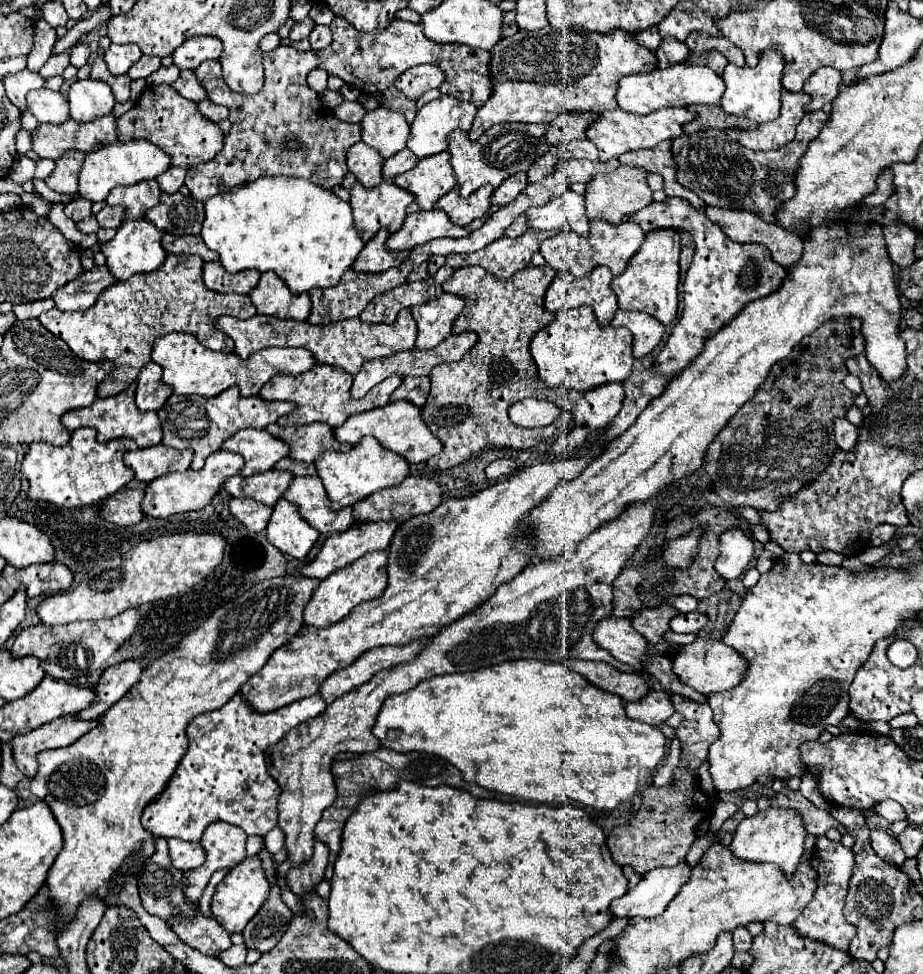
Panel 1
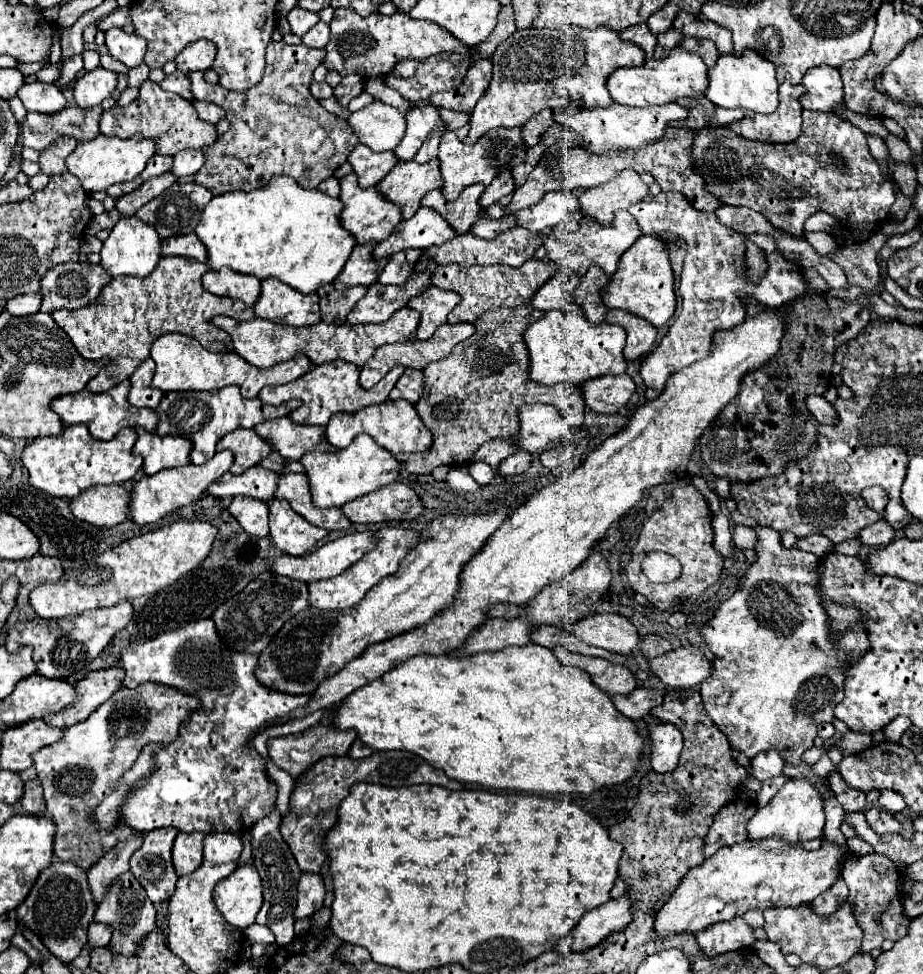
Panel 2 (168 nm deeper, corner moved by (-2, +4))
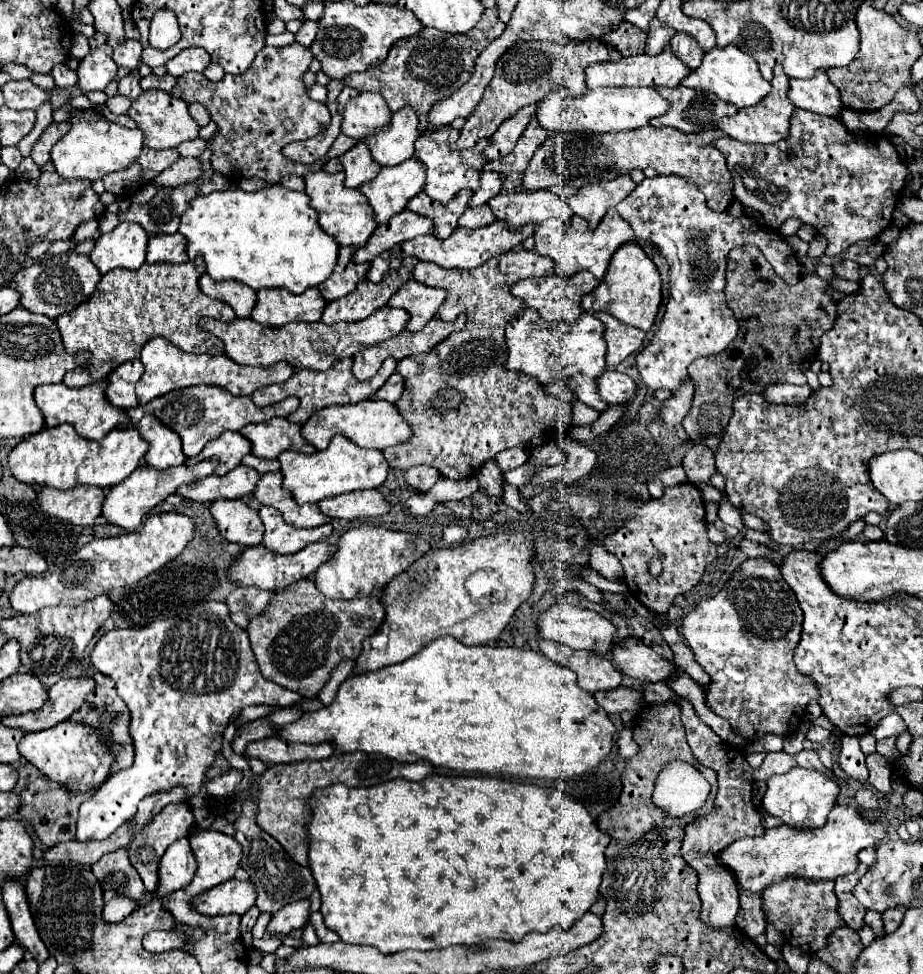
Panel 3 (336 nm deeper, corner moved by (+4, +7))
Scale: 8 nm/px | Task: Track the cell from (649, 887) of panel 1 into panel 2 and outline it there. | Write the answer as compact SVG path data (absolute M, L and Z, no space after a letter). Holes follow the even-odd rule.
M622 895L620 899L610 899L608 903L592 909L590 913L586 913L586 917L582 917L582 921L578 923L578 929L574 929L572 943L570 939L562 939L558 943L558 949L562 953L570 953L568 949L586 951L598 945L610 933L622 931L630 921L628 917L632 917L628 903L632 903L630 897Z

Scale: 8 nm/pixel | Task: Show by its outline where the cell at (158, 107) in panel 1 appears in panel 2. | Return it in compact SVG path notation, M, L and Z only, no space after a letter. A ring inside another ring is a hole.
M144 81L140 87L140 97L126 105L126 107L114 107L110 111L104 111L100 131L106 137L120 137L120 139L130 139L134 135L150 137L156 141L160 155L176 155L178 151L184 149L198 149L202 151L204 147L210 147L218 139L218 131L214 125L202 121L192 107L190 101L164 91L160 85L152 81Z

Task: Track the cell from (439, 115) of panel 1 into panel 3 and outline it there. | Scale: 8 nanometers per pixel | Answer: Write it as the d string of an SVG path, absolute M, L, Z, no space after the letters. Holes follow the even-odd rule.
M402 108L392 114L390 128L384 126L362 142L380 166L396 166L414 156L414 142L420 136L418 118L412 108Z

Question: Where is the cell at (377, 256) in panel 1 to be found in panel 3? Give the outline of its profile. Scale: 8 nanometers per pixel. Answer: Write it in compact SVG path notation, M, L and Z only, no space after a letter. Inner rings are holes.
M340 248L338 250L338 262L334 272L330 274L328 280L324 280L318 290L322 292L322 296L328 302L340 300L346 294L350 294L356 288L356 282L366 278L368 272L368 264L352 264L352 254L356 252L356 248Z

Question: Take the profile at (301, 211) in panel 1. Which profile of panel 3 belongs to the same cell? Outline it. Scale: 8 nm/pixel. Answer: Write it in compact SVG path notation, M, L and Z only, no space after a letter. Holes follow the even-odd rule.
M270 186L258 192L234 188L212 192L208 196L196 196L182 214L178 232L188 240L188 258L202 258L206 262L206 272L214 280L238 280L252 290L284 288L294 294L302 294L304 290L322 284L332 274L338 258L338 244L320 230L316 222L316 210L308 206L308 196L282 186Z

